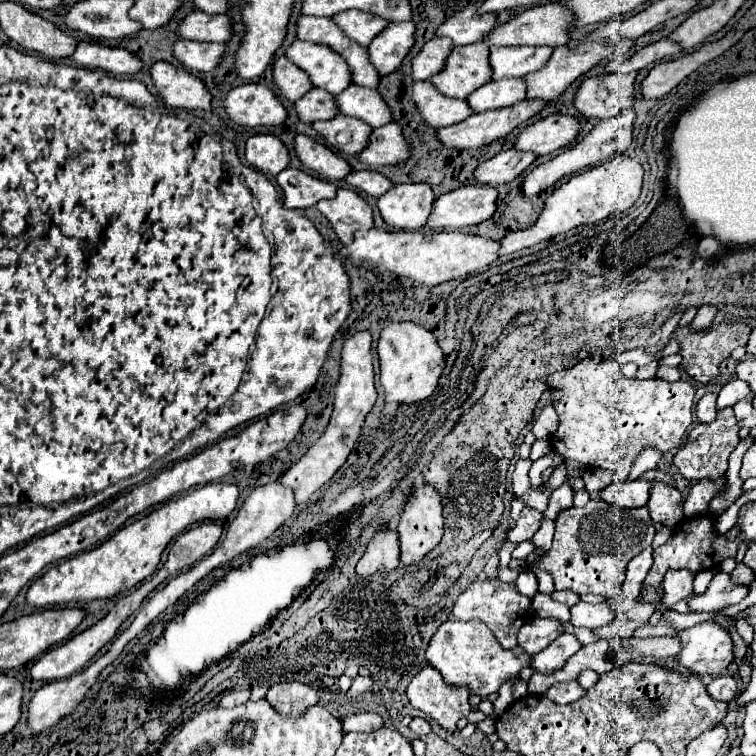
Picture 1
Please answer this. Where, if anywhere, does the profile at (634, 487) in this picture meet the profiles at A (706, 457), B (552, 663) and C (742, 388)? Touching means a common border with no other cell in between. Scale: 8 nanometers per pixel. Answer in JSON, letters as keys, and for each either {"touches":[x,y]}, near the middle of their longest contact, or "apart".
{"A":"apart","B":"apart","C":"apart"}

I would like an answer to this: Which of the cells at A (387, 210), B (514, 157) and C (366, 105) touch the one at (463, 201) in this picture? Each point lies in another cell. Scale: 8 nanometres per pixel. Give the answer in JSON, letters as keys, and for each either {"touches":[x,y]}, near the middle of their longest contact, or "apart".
{"A":{"touches":[429,214]},"B":{"touches":[488,185]},"C":"apart"}

